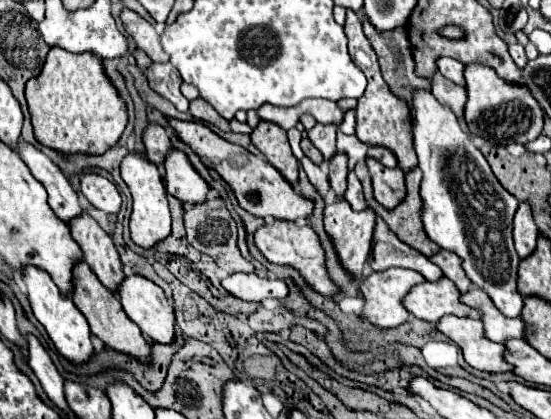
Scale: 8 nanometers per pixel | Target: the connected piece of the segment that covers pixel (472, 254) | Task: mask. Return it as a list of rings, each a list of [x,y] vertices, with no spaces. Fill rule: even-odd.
[[[414,88],[412,100],[404,102],[408,106],[414,152],[418,156],[418,166],[424,172],[422,222],[426,234],[442,250],[450,250],[460,256],[466,276],[492,298],[504,316],[520,316],[524,306],[522,296],[516,290],[520,258],[512,244],[512,218],[518,208],[518,200],[502,188],[482,152],[476,146],[468,146],[468,134],[462,130],[450,108],[440,104],[422,88]]]

